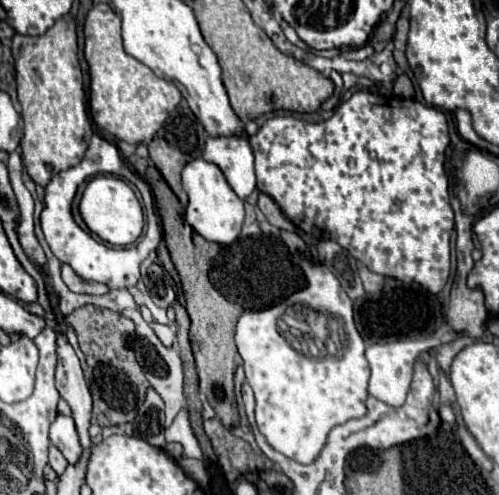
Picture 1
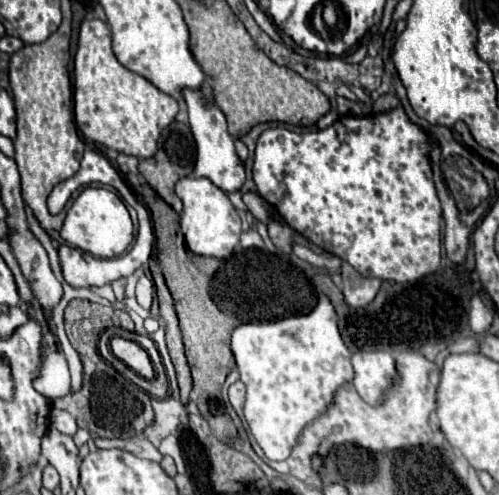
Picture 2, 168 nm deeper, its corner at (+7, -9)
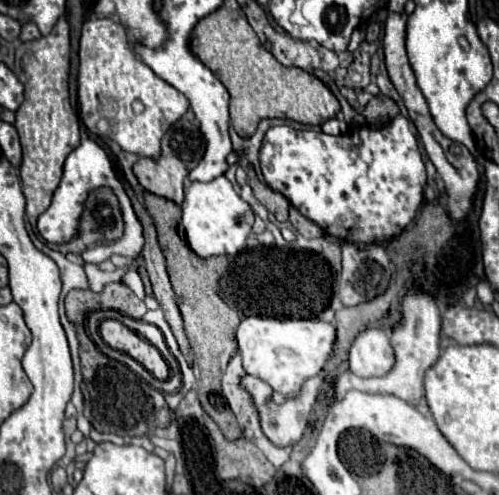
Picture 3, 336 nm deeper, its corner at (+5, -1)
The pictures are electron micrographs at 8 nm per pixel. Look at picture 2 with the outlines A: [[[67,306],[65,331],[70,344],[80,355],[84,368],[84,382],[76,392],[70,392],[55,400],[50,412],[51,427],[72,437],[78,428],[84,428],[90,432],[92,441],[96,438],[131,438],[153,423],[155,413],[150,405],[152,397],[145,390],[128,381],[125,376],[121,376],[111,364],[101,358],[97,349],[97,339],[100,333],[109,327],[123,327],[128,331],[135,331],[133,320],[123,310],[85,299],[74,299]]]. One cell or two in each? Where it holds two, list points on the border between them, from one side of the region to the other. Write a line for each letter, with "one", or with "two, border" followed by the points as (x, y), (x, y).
A: two, border (54, 406), (67, 411), (75, 419), (78, 427)

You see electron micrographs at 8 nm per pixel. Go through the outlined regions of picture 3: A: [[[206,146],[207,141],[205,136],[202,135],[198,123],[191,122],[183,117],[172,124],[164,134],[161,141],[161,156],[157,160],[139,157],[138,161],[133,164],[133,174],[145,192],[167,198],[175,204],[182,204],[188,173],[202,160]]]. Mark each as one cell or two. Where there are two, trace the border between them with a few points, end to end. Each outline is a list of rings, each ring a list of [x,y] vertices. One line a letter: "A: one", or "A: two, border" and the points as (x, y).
A: one

